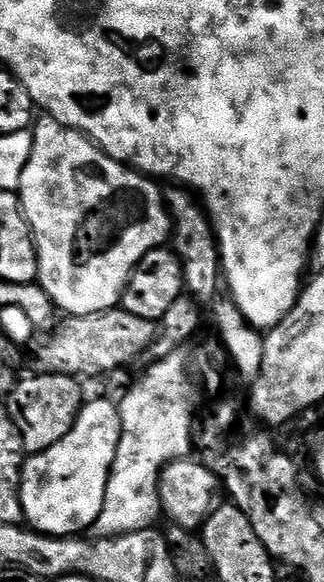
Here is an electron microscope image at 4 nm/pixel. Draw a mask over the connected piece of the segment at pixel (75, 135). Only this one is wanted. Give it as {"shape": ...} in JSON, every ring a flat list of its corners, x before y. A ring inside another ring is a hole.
{"shape":[[44,115,41,118,41,121,39,118,35,122,34,128,31,130,32,150,30,151,30,159,26,163,26,171,22,171,18,190,20,205,24,208,24,218,28,220,28,225,32,228,32,239,36,242,38,284,40,288,46,291,46,295,50,295,57,310,64,315,73,317,94,315,98,311,117,308,121,304,124,288,128,286,132,270,140,262,142,255,167,246,173,236,172,214,169,213,167,205,164,204,164,189,161,186,156,186,159,184,153,178,143,173,137,173,135,169,130,169,128,166,110,159,110,155,102,152,99,145,95,141,91,141,85,133,80,133,76,129,68,129,62,123,55,121,53,117]]}

